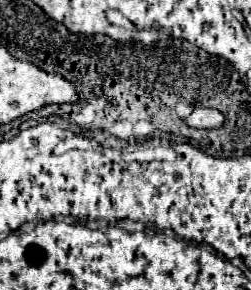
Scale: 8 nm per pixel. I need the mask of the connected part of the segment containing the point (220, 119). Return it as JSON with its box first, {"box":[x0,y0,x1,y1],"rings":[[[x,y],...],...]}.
{"box":[183,108,224,129],"rings":[[[197,108],[183,119],[183,121],[192,128],[213,129],[219,128],[224,123],[224,116],[221,112],[213,108]]]}

